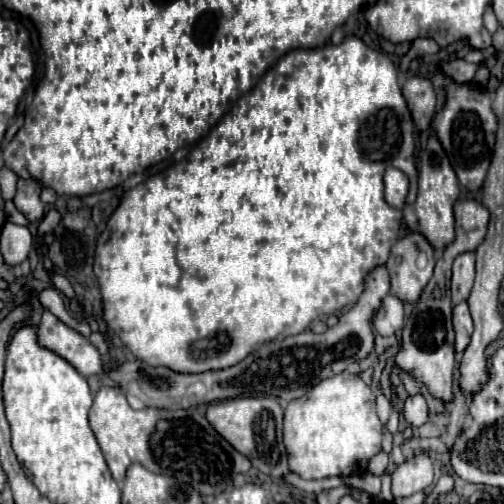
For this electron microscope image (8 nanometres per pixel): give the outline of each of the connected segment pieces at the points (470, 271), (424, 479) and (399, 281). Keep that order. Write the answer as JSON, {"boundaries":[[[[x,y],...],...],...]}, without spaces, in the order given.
{"boundaries":[[[[464,253],[458,255],[454,259],[452,265],[452,285],[450,285],[450,295],[452,295],[452,303],[462,303],[468,299],[470,291],[472,291],[472,283],[474,283],[474,253]]],[[[426,453],[416,455],[414,459],[408,459],[398,465],[392,473],[392,493],[394,497],[408,497],[412,493],[424,491],[426,487],[430,487],[432,477],[434,467],[430,457]]],[[[408,233],[390,251],[386,263],[392,281],[392,295],[402,303],[416,303],[432,279],[434,247],[422,233]]]]}

